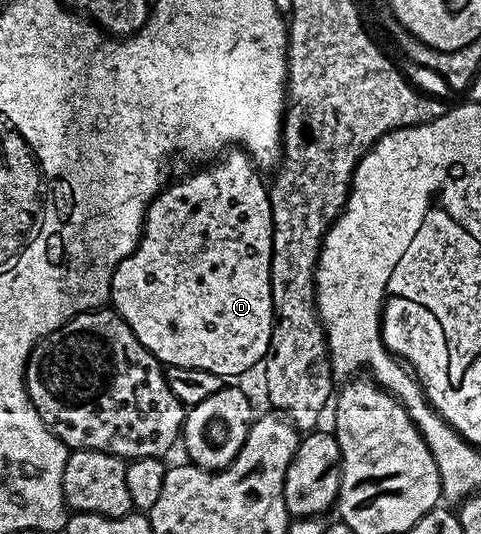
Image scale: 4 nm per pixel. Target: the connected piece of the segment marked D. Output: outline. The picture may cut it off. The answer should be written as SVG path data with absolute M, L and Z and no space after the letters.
M223 152L211 163L207 169L178 181L175 185L167 184L159 191L154 200L146 209L146 223L142 231L142 237L138 240L138 246L124 258L109 274L110 301L114 312L118 313L132 327L132 335L148 347L148 351L157 361L166 367L184 367L185 369L199 369L208 371L212 375L220 375L223 379L238 377L246 373L254 364L265 358L272 331L274 330L274 308L272 307L272 287L270 286L270 260L272 259L272 239L274 238L274 224L272 223L272 211L270 210L270 195L267 182L262 182L260 174L254 170L250 162L251 154Z

